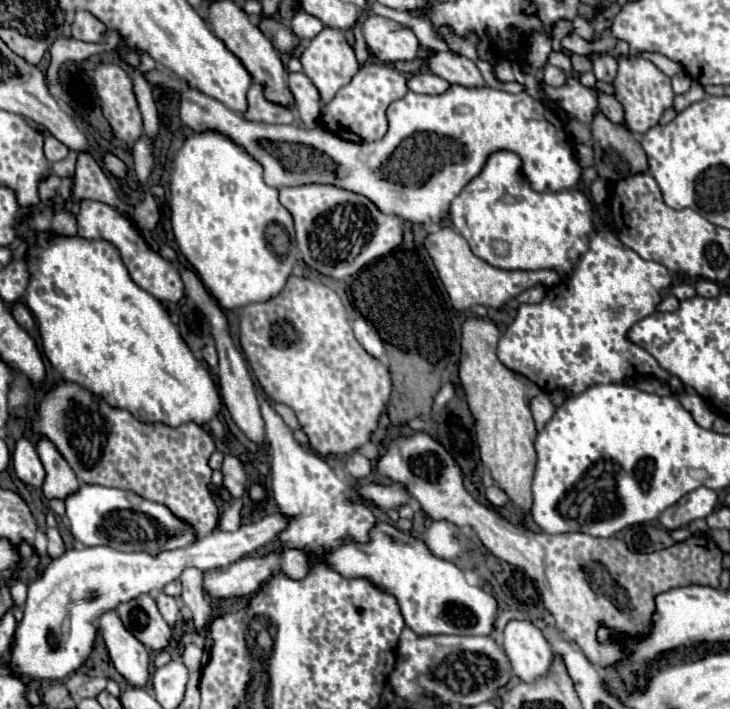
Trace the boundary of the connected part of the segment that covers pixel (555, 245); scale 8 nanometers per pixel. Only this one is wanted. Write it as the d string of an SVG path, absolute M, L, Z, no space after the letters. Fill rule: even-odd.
M496 151L488 157L482 173L474 177L450 205L456 231L468 241L472 253L498 269L556 269L562 279L570 277L578 259L586 253L588 233L594 229L594 207L576 189L536 193L522 175L516 153ZM492 241L506 241L508 255L496 255Z

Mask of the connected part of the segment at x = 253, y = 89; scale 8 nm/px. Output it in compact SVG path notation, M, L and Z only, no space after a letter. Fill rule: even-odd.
M260 83L250 85L246 99L248 99L248 109L244 111L244 119L262 121L262 123L292 123L294 121L292 109L270 103L262 93Z

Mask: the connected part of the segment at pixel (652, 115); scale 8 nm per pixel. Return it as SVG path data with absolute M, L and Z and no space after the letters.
M620 55L618 57L618 75L616 75L612 87L614 87L614 97L624 107L626 127L636 135L644 135L650 127L654 127L658 123L662 113L672 107L674 91L670 85L670 77L664 75L660 69L656 69L654 63L644 57Z

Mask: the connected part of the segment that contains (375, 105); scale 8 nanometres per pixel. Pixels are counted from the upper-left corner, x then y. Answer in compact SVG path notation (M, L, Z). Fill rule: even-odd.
M366 63L358 69L354 79L338 91L338 95L322 107L322 127L342 139L356 141L356 143L372 143L384 137L388 129L386 121L386 107L402 99L406 95L406 77L396 71L392 65L378 65L378 63Z

